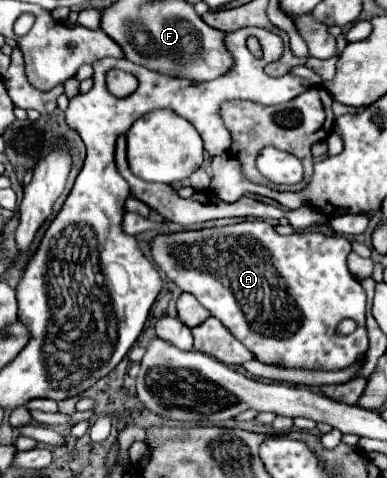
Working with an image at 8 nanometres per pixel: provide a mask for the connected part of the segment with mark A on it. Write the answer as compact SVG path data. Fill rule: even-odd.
M241 221L227 227L159 235L151 243L151 255L159 269L165 271L165 275L183 291L193 293L237 341L245 343L257 361L281 365L285 369L317 371L337 371L349 367L367 351L365 291L347 267L349 253L351 243L345 237L329 237L319 231L277 235L265 221ZM343 319L353 319L357 323L357 329L351 335L337 333L337 325Z

